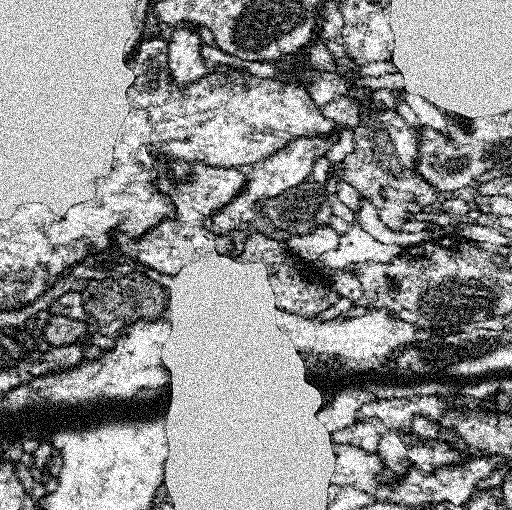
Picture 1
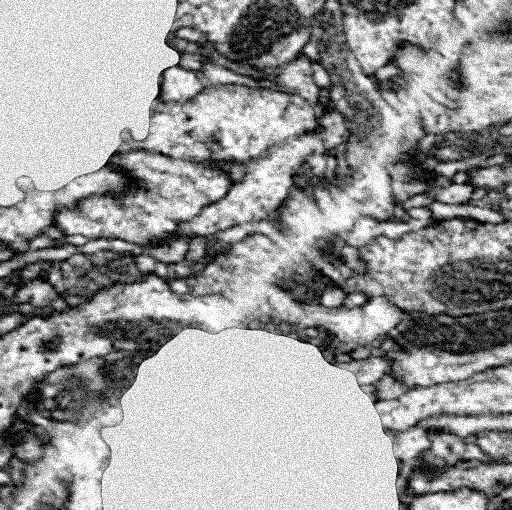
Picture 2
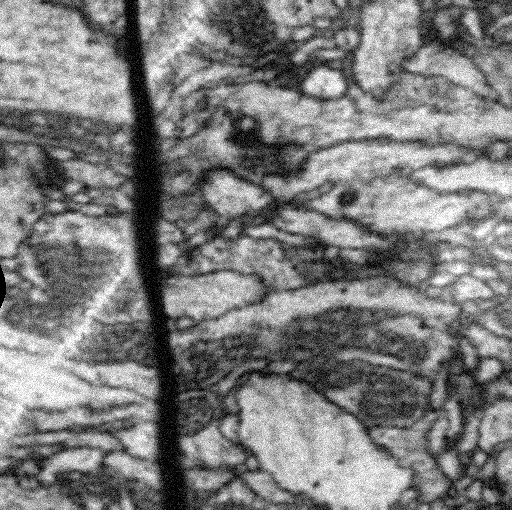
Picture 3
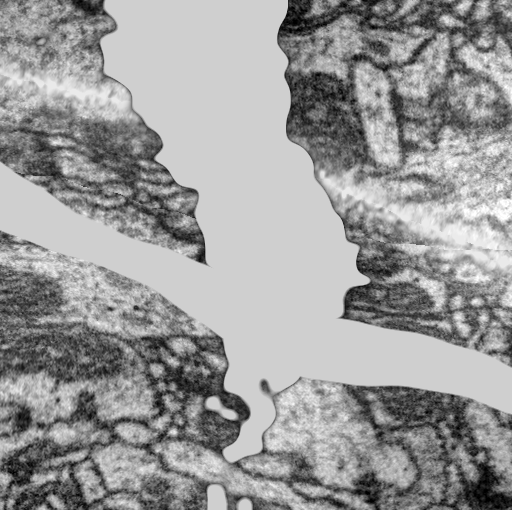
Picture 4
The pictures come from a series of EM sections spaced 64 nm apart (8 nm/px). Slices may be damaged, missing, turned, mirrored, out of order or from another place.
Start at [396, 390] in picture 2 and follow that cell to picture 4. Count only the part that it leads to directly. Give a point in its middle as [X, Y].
[138, 435]

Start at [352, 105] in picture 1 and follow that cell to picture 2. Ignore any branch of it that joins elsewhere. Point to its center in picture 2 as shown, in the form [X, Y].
[257, 198]

